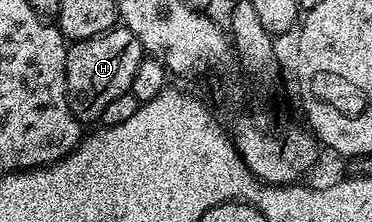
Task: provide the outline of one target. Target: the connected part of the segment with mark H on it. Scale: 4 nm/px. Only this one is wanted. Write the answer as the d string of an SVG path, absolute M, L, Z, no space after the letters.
M121 26L71 43L66 50L66 97L75 118L79 122L97 121L112 98L120 98L120 94L130 91L132 78L136 78L136 66L140 66L143 58L140 38L136 38L132 30Z

